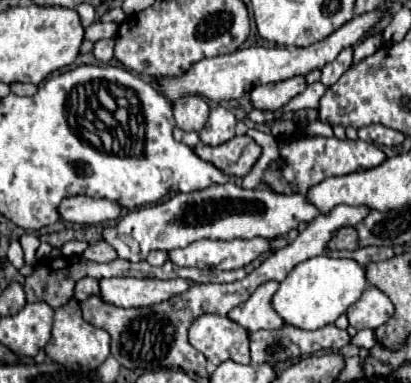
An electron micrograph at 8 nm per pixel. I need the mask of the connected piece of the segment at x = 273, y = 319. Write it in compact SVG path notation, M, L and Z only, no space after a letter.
M265 282L261 284L247 302L239 304L229 312L229 318L247 328L249 332L255 330L275 330L281 328L285 322L283 318L275 312L271 298L277 292L279 282Z

